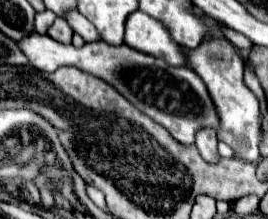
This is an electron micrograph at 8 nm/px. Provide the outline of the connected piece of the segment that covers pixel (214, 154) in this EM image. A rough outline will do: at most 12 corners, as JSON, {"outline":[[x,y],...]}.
{"outline":[[202,129],[196,147],[208,163],[218,161],[216,131]]}

